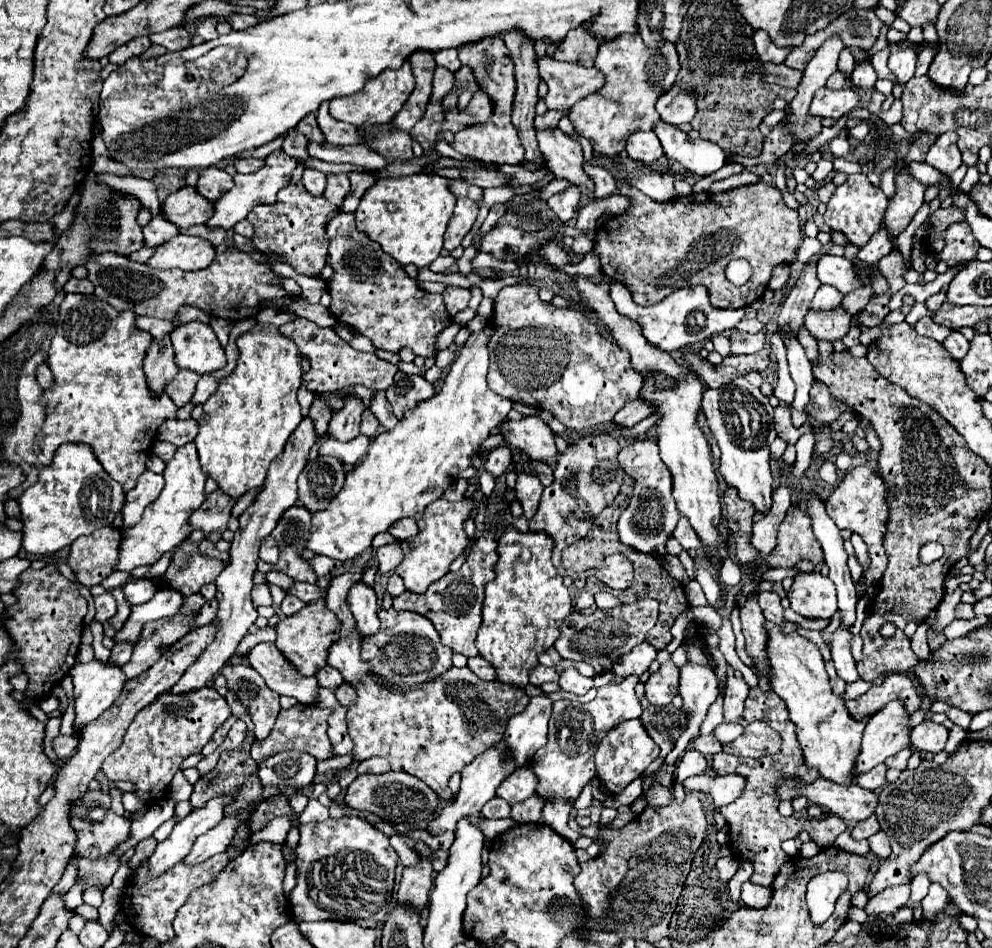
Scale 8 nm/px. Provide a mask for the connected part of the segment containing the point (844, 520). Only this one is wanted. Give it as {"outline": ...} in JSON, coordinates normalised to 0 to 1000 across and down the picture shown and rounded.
{"outline":[[[861,493],[851,499],[849,507],[833,528],[833,539],[839,545],[839,550],[845,554],[845,558],[857,558],[865,564],[875,575],[875,583],[879,590],[879,598],[873,604],[873,615],[875,615],[875,628],[881,628],[881,615],[887,613],[889,602],[895,598],[895,588],[889,577],[889,564],[893,560],[893,547],[895,547],[895,533],[893,533],[893,514],[889,505],[875,493]]]}

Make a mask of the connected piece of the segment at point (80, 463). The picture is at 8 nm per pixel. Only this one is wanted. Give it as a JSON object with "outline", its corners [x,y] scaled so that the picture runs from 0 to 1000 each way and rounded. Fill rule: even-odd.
{"outline":[[[65,467],[56,474],[48,493],[42,493],[38,507],[18,526],[22,537],[22,577],[32,585],[56,583],[83,564],[113,554],[117,541],[125,533],[125,518],[105,497],[87,467]]]}

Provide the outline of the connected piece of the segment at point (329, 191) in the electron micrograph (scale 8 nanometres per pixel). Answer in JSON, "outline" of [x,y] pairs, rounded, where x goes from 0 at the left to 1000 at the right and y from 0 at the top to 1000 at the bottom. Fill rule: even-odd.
{"outline":[[[331,185],[331,195],[327,201],[329,212],[337,214],[339,218],[345,218],[351,201],[353,201],[353,193],[349,185]]]}

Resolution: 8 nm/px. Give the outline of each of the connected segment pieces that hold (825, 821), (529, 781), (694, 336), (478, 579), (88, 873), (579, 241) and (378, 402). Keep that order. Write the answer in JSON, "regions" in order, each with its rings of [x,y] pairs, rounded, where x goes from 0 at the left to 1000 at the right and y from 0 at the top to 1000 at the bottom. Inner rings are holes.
{"regions":[[[[835,860],[825,864],[825,881],[817,881],[817,885],[823,887],[827,893],[835,893],[849,877],[853,877],[853,868],[847,866],[843,860]]],[[[528,807],[510,820],[510,824],[502,830],[500,839],[510,843],[514,849],[518,849],[518,847],[524,847],[524,845],[540,839],[540,826],[542,826],[542,822],[540,822],[538,813],[532,807]]],[[[617,296],[615,301],[615,311],[621,320],[621,326],[627,332],[633,332],[635,336],[641,336],[647,345],[649,345],[649,355],[655,362],[661,362],[661,366],[669,368],[669,370],[683,370],[683,368],[692,368],[704,360],[710,360],[718,353],[724,353],[732,347],[742,345],[742,341],[750,334],[750,326],[746,328],[730,328],[724,326],[716,320],[716,309],[710,301],[700,301],[700,303],[690,303],[690,305],[681,305],[677,311],[673,311],[669,318],[657,322],[657,324],[647,324],[643,320],[639,320],[635,305],[625,299],[625,296]]],[[[494,556],[490,562],[480,571],[476,577],[474,588],[460,604],[448,607],[448,611],[442,611],[431,619],[429,626],[421,628],[415,623],[407,623],[403,630],[397,630],[397,642],[399,645],[415,645],[421,649],[427,649],[435,655],[440,666],[444,668],[444,676],[454,682],[458,689],[464,689],[468,693],[482,691],[480,685],[480,668],[486,659],[486,636],[488,636],[488,617],[500,609],[500,594],[502,594],[502,569],[500,562],[506,558]]],[[[113,900],[105,902],[105,906],[99,906],[97,910],[81,904],[81,912],[79,912],[81,921],[79,921],[79,925],[87,929],[87,936],[89,934],[105,934],[107,936],[107,934],[111,934],[113,923],[117,921],[119,912],[121,912],[121,906],[115,904]]],[[[590,248],[579,251],[575,265],[580,269],[591,269],[598,264],[598,255]]],[[[379,412],[379,417],[375,419],[371,431],[379,438],[379,442],[383,444],[383,448],[387,453],[395,453],[401,446],[401,442],[395,436],[395,427],[389,421],[389,412]]]]}

